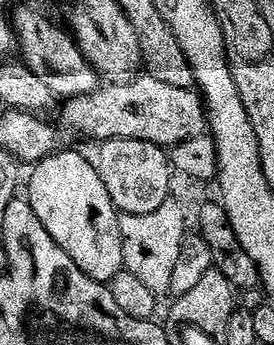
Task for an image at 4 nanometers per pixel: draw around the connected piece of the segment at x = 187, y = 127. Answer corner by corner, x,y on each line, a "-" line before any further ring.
147,75
137,76
127,83
109,84
90,95
69,97
63,105
65,127
72,133
89,137
95,143
138,139
161,147
171,147
191,137
203,137
206,133
206,110
197,92
158,83

